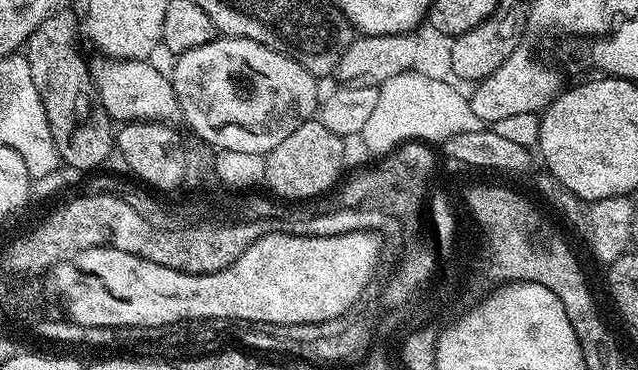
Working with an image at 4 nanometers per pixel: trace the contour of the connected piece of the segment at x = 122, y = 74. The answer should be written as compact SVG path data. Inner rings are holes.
M97 55L89 61L89 73L93 77L93 87L101 106L117 123L130 121L172 122L178 116L177 96L173 82L157 69L149 66L145 59L122 59Z

